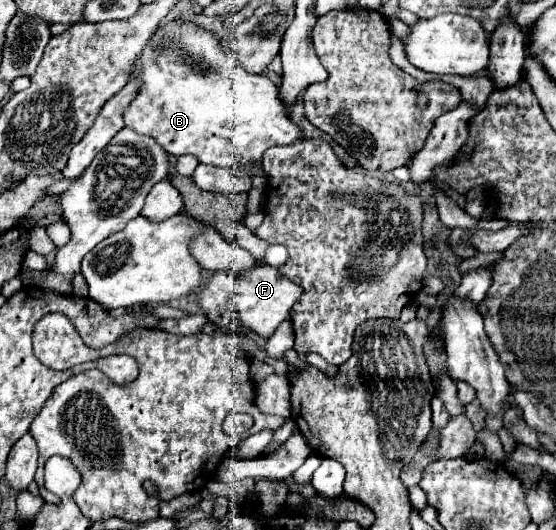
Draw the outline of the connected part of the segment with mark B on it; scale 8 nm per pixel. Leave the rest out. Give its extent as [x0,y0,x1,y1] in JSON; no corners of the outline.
[124,21,302,167]

